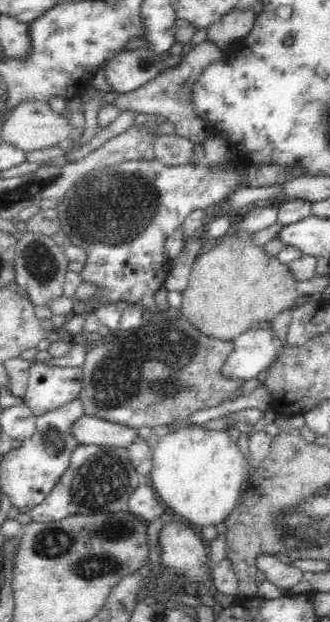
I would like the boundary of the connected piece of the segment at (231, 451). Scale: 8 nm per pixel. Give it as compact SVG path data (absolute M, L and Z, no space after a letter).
M181 424L178 431L155 440L149 482L159 499L174 511L176 518L200 527L218 525L230 515L237 504L241 489L245 487L245 459L238 446L238 442L232 440L228 430L212 430L205 428L204 424Z

